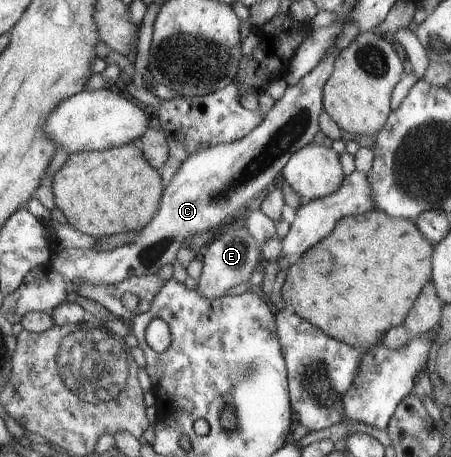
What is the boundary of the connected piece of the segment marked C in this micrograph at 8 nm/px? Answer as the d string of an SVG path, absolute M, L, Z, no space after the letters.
M333 45L332 48L328 48L328 51L326 52L326 55L322 57L322 59L318 62L318 65L314 67L310 73L307 73L300 81L298 81L297 84L294 84L293 86L287 86L286 91L284 92L284 95L274 104L274 107L272 107L272 110L267 114L267 116L263 117L263 120L250 132L248 135L245 135L241 140L233 141L230 143L224 142L223 144L216 144L215 146L209 146L205 150L200 150L199 152L193 153L192 155L189 155L183 162L182 165L177 169L177 172L174 174L174 177L167 183L168 187L166 190L164 190L163 197L162 197L162 203L159 207L159 213L155 215L154 218L151 219L150 222L147 223L146 227L143 227L141 230L138 231L137 235L135 236L135 239L132 243L114 248L113 250L103 252L103 251L96 251L94 249L92 250L82 250L82 249L72 249L68 250L68 253L82 253L84 257L88 257L88 263L84 263L84 265L88 265L88 269L80 269L80 273L78 273L78 277L84 277L86 279L86 282L92 282L93 284L115 284L120 283L126 278L132 277L132 276L143 276L148 274L156 274L158 273L161 266L163 266L166 263L174 263L176 261L176 254L178 253L178 250L180 247L184 246L185 239L188 236L194 235L195 233L202 233L203 231L206 231L207 229L214 228L216 225L220 225L220 221L222 219L227 218L230 214L233 214L236 210L239 210L240 208L246 207L248 203L254 197L256 197L256 193L258 191L264 191L264 189L268 188L268 185L278 177L278 173L282 171L282 167L285 167L287 163L290 161L292 157L296 153L298 153L299 150L302 150L304 146L307 146L310 142L312 142L312 139L315 138L315 135L319 133L319 115L322 114L323 111L323 90L326 87L326 83L328 81L328 78L331 77L333 74L333 71L335 69L335 59L339 55L340 49L335 45Z

